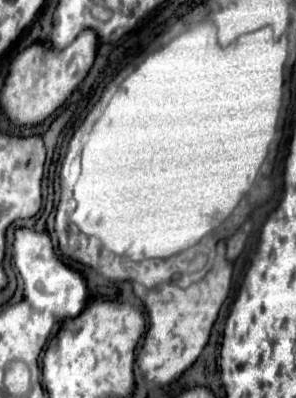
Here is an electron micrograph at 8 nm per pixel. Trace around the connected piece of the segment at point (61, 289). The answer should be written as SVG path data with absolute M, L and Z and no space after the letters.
M27 227L15 229L13 249L15 249L15 265L25 283L25 297L31 301L31 305L43 307L57 321L65 321L65 319L81 313L81 309L85 307L87 297L89 297L85 279L77 269L65 265L57 257L47 231L35 231L35 229L27 229Z

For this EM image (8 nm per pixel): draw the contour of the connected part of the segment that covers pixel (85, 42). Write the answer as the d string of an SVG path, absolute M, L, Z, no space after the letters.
M83 29L83 33L79 33L79 37L71 45L67 45L67 49L55 49L49 43L33 43L23 49L11 61L1 91L1 105L7 117L17 125L35 125L47 119L57 107L67 101L73 89L85 79L95 61L97 45L97 33L93 29Z

